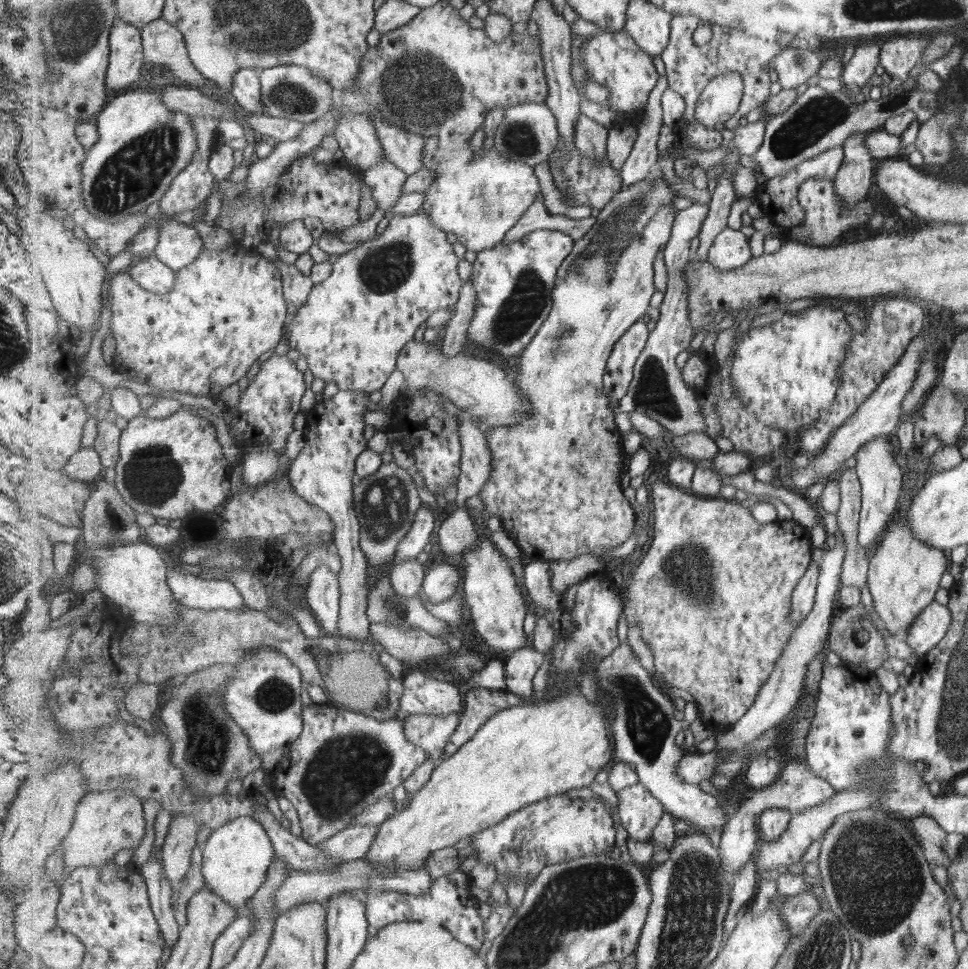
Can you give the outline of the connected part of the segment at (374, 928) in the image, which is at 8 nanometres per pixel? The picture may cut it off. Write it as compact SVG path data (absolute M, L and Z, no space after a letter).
M370 891L366 899L369 900L369 932L372 937L377 931L391 922L407 920L409 900L407 893L395 894L395 891Z

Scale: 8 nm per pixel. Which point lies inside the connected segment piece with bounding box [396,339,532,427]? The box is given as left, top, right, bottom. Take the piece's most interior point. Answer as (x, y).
(473, 384)

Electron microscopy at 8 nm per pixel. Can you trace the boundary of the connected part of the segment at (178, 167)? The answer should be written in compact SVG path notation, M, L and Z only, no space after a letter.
M146 86L127 90L122 95L112 95L106 107L97 115L95 121L100 134L97 144L88 149L82 171L84 179L84 203L95 217L107 222L125 222L133 214L144 212L147 206L160 200L168 192L176 176L191 162L198 149L196 130L191 124L189 114L171 110L162 99L164 86Z

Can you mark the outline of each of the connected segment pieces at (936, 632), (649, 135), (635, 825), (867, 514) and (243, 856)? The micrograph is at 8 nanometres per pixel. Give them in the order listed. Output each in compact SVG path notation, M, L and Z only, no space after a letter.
M937 601L930 602L920 610L903 637L916 656L921 657L943 640L950 624L951 611L948 607L937 604Z
M662 74L661 80L650 94L646 105L646 117L642 120L633 148L626 159L621 174L625 185L637 184L650 179L657 168L659 150L657 140L664 124L663 93L669 88L668 74Z
M640 782L615 792L617 798L617 814L622 823L627 836L641 842L644 846L650 844L651 834L657 828L655 824L659 824L659 820L663 818L666 810L660 800L654 798L652 793Z
M881 435L873 438L871 442L866 442L855 456L852 462L860 483L862 484L862 509L859 518L859 542L867 550L872 550L886 525L895 514L899 490L901 490L901 470L898 459L893 454L893 436Z
M244 816L234 818L232 821L226 822L221 828L211 832L206 840L205 848L202 852L201 873L205 878L205 883L217 893L220 894L230 906L237 907L238 910L246 908L248 900L255 896L260 890L268 877L268 870L275 862L276 851L274 843L268 835L268 830L254 816Z

